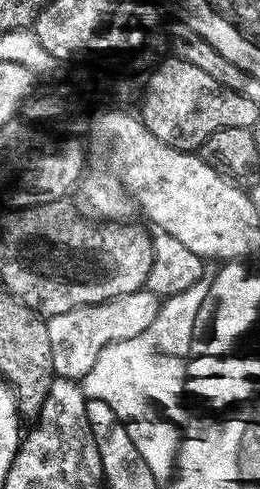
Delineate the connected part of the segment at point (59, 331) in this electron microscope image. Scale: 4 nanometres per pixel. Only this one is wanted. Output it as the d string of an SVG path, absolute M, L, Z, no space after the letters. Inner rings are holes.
M142 287L127 295L115 295L106 301L80 305L71 311L63 311L63 315L48 318L47 335L51 339L54 374L67 381L80 382L87 371L95 367L95 359L99 359L99 351L103 351L103 347L130 341L135 339L135 335L143 335L143 331L151 327L159 310L159 298L150 289Z

